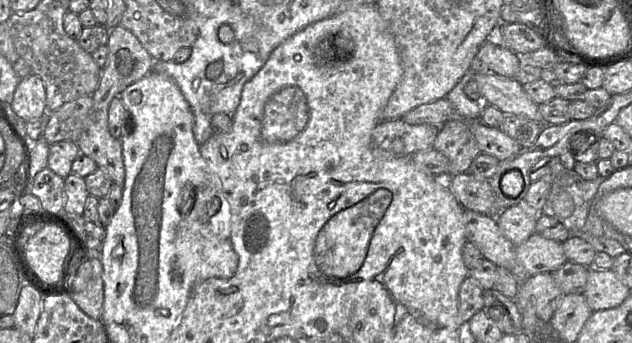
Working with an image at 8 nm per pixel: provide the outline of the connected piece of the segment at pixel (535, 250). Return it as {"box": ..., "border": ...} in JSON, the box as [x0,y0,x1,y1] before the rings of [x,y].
{"box":[515,233,568,277],"border":[[[538,233],[515,246],[515,253],[528,277],[539,273],[552,273],[568,261],[562,243]]]}

